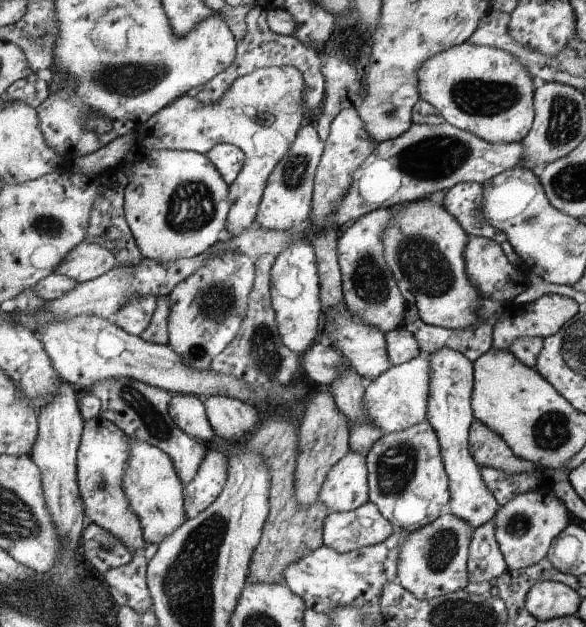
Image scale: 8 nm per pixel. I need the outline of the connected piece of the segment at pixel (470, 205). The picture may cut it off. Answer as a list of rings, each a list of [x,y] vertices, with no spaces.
[[[462,182],[444,191],[445,207],[455,215],[470,235],[488,237],[502,243],[508,237],[488,223],[484,215],[484,186],[476,182]]]

